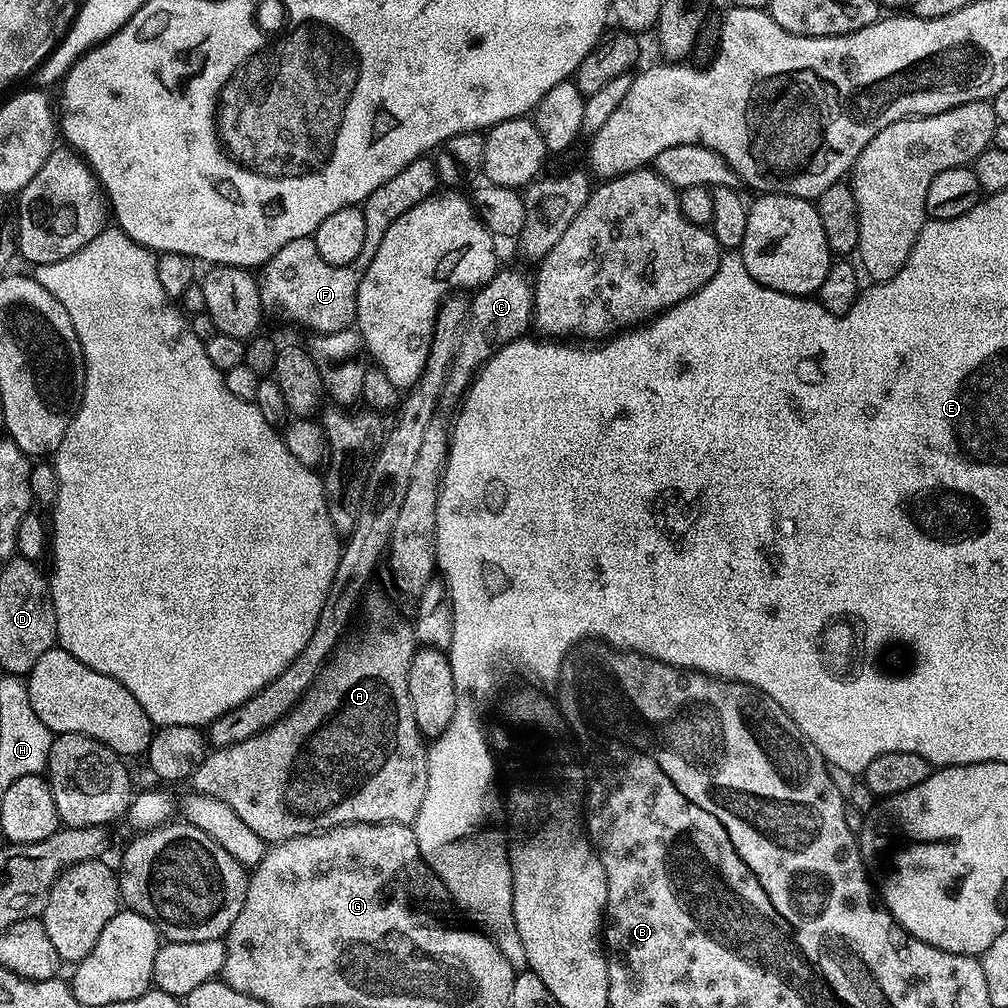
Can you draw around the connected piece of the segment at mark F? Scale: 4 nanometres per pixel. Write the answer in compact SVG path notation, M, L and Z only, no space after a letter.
M428 156L418 157L414 162L410 162L410 166L406 166L406 170L398 170L398 174L394 174L394 178L390 178L390 182L378 186L378 190L374 190L374 194L370 194L364 199L362 207L366 218L366 246L362 246L362 254L358 254L358 258L354 258L352 264L330 266L330 262L324 261L322 254L318 254L318 246L313 242L311 236L294 238L294 242L286 242L286 246L282 246L282 250L278 250L278 254L274 254L274 258L270 258L267 264L263 265L264 277L261 275L258 280L260 301L264 304L265 309L272 311L273 308L274 311L281 312L282 315L289 316L290 319L312 328L308 330L313 333L341 332L344 328L353 327L356 322L360 276L363 275L366 266L370 266L370 262L378 250L378 242L382 242L382 234L386 234L386 230L390 230L390 222L394 222L394 218L402 218L402 214L406 214L406 210L410 210L410 206L418 206L418 202L433 195L437 188L436 162L435 159Z

